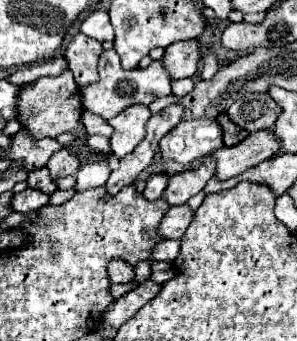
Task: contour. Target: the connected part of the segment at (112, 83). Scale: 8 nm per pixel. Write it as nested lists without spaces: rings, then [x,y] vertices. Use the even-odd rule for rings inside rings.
[[[103,50],[99,56],[99,82],[87,86],[83,94],[83,108],[91,110],[105,120],[115,118],[121,110],[133,106],[133,104],[145,104],[149,106],[157,96],[165,96],[171,92],[171,78],[165,72],[161,60],[151,62],[147,68],[133,68],[123,70],[119,64],[119,56],[115,50]]]

